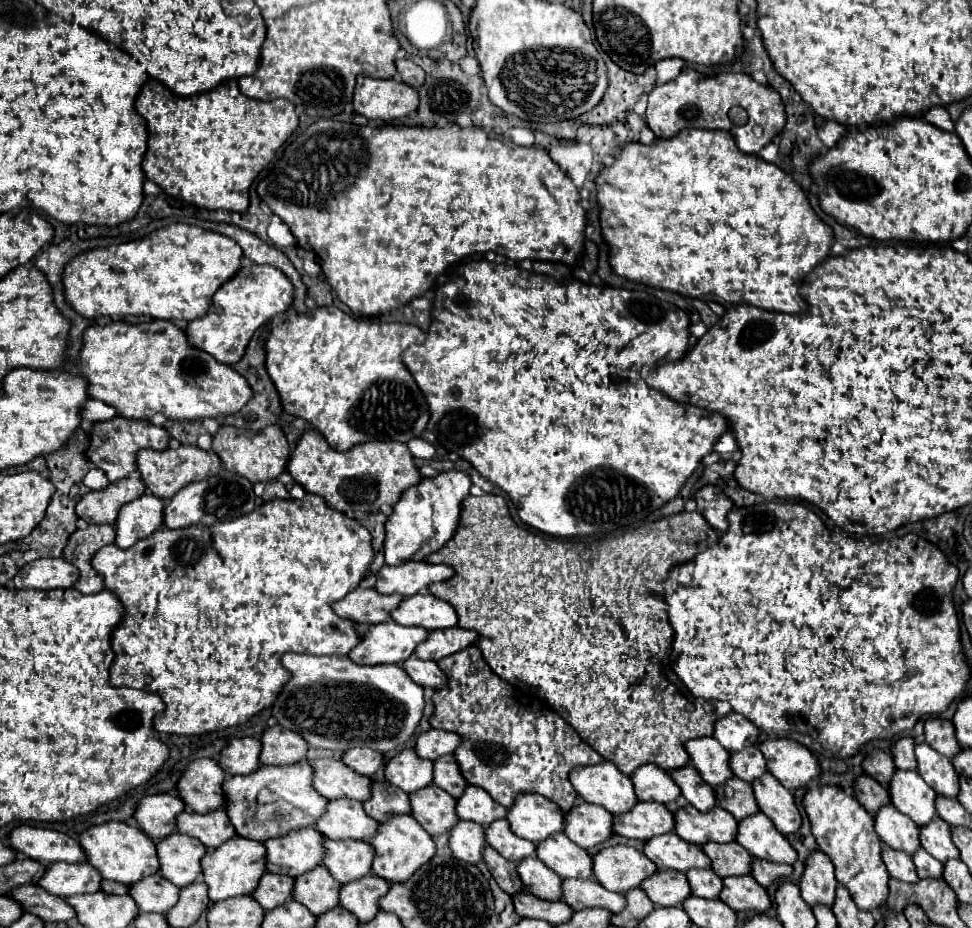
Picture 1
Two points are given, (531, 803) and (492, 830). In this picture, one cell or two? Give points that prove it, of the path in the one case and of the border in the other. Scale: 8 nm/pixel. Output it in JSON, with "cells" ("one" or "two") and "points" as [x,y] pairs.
{"cells":"two","points":[[507,819],[512,832],[526,840],[531,840],[537,845]]}

